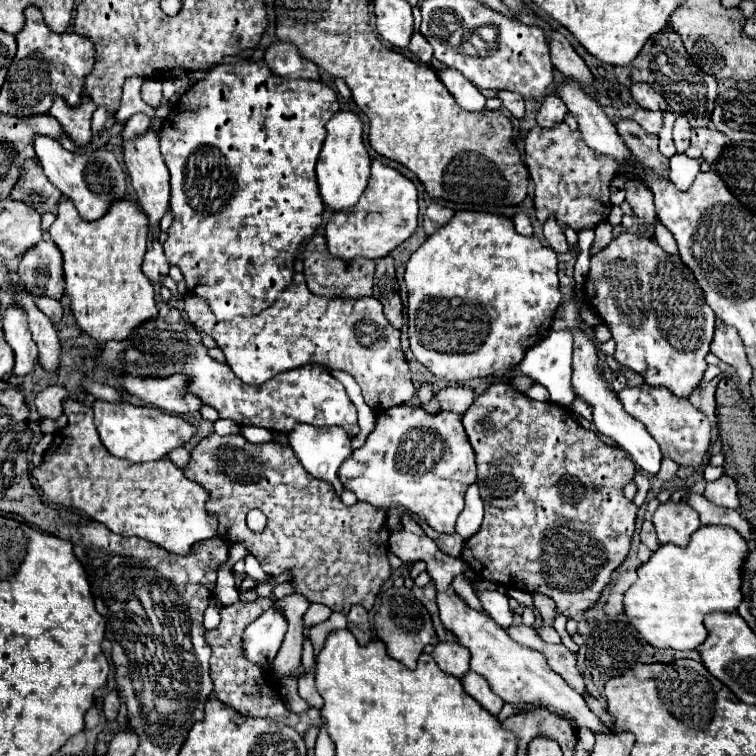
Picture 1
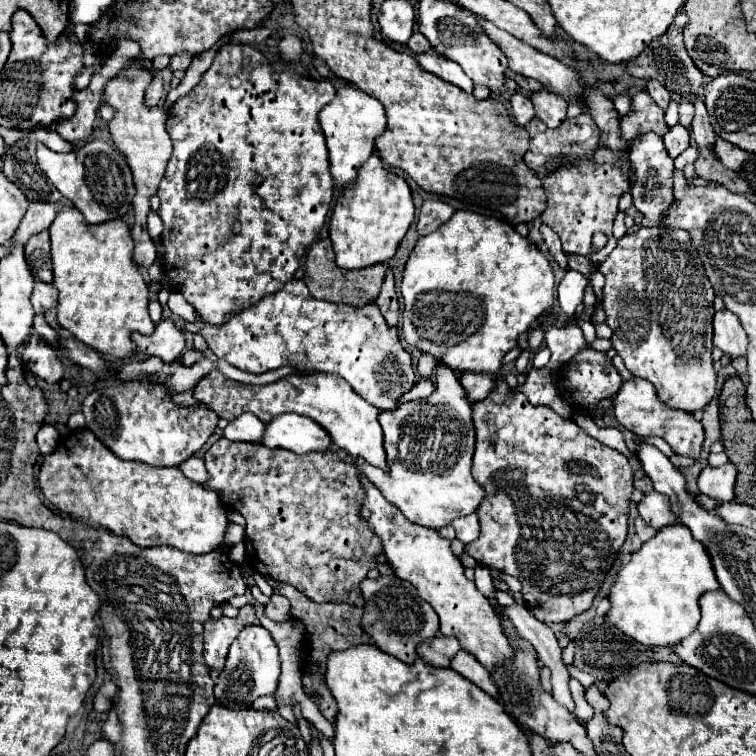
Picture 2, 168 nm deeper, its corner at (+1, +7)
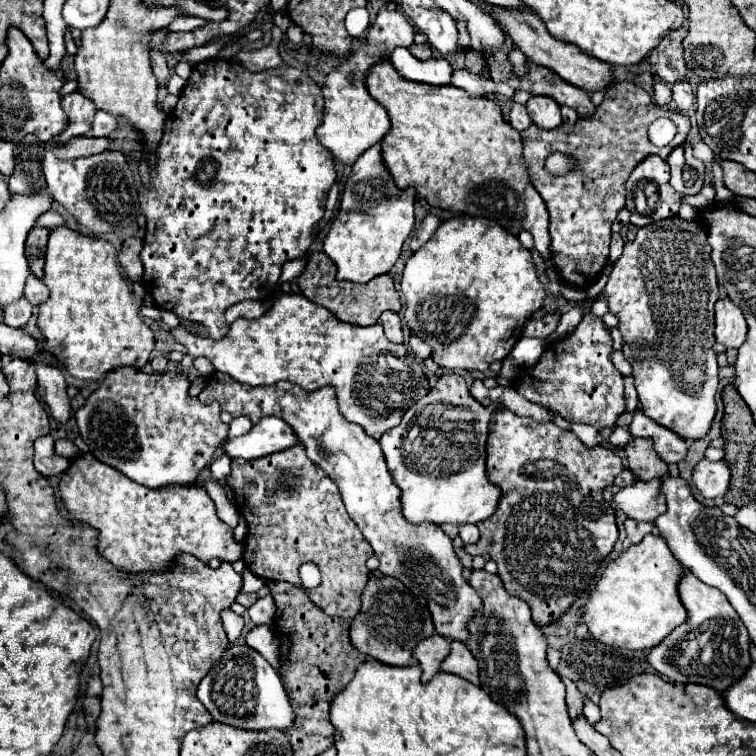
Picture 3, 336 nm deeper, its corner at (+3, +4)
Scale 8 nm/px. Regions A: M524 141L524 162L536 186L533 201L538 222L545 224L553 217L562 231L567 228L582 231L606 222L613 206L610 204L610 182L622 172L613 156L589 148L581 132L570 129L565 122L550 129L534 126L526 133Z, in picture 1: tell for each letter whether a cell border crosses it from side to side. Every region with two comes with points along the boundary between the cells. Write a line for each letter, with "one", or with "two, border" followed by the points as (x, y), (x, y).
A: one

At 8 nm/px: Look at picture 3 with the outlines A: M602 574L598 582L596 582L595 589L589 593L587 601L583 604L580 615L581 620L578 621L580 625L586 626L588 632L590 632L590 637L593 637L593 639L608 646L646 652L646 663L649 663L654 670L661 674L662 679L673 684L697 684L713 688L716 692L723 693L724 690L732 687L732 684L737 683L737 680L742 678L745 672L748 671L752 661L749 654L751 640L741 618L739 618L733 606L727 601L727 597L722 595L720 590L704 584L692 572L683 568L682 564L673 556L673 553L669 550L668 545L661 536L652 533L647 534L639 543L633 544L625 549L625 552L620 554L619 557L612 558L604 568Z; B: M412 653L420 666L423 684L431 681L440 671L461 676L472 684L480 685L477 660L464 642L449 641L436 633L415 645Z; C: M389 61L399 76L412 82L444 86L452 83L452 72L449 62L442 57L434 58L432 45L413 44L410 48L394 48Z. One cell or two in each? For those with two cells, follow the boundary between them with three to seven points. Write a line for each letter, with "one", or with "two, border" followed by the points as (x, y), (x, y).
A: two, border (684, 569), (678, 580), (676, 592), (686, 611), (686, 617), (647, 652)
B: two, border (450, 641), (448, 653), (439, 664), (440, 670)
C: two, border (409, 49), (408, 51), (419, 59), (432, 57)

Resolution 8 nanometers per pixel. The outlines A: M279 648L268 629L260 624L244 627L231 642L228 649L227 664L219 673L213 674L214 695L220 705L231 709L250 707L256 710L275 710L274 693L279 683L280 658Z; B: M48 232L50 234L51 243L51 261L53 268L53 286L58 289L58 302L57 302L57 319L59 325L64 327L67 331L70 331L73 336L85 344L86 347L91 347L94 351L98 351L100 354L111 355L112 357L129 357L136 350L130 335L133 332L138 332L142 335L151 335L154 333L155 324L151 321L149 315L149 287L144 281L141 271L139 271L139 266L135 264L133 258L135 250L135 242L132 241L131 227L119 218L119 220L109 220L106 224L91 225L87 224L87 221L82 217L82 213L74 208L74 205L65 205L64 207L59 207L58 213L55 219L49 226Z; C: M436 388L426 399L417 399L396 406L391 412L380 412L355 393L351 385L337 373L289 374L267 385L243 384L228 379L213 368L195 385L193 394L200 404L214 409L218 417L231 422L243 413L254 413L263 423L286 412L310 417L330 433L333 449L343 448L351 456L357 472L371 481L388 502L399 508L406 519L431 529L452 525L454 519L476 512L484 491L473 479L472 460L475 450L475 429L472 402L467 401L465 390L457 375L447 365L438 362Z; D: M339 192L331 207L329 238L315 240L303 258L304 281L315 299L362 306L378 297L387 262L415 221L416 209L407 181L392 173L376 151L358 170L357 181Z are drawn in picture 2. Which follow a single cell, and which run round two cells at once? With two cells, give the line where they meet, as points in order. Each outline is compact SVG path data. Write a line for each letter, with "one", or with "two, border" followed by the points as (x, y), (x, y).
A: two, border (273, 695), (259, 696), (248, 706)
B: one
C: two, border (379, 411), (377, 420), (382, 432), (386, 468), (380, 468), (361, 458), (353, 461)
D: two, border (329, 237), (333, 258), (339, 267), (354, 269), (379, 262), (386, 263)

